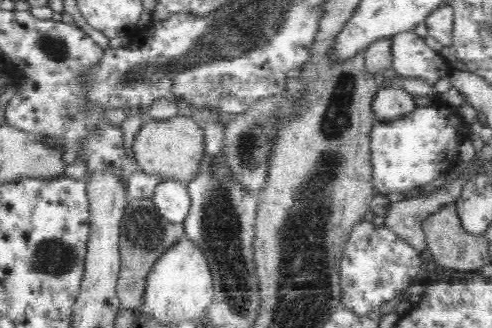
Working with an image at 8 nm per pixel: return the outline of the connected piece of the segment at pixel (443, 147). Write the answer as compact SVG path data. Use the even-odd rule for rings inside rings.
M448 105L433 107L417 107L405 117L379 122L373 126L370 137L371 176L375 193L414 194L414 187L426 185L438 179L444 166L445 157L450 159L450 153L458 153L458 131L462 129L464 119L454 113Z

